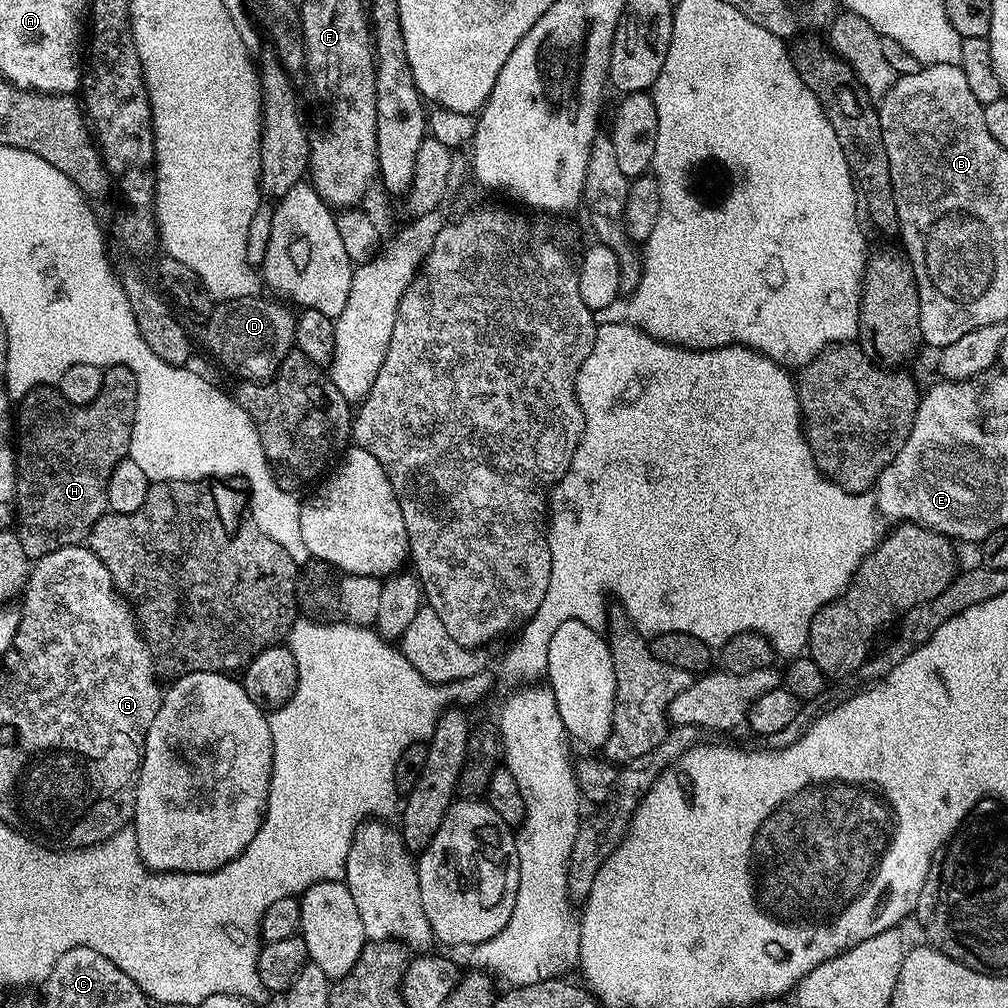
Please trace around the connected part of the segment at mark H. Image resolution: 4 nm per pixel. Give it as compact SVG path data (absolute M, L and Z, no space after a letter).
M118 366L107 369L104 373L102 390L98 390L98 398L89 404L71 404L62 398L59 387L51 384L42 384L29 391L18 401L18 407L14 412L14 451L16 453L16 502L14 505L14 524L15 534L18 542L22 542L22 550L26 550L29 561L41 560L46 554L54 554L54 550L69 548L75 544L83 545L88 539L88 533L108 511L108 499L106 498L106 486L110 482L110 474L114 474L114 466L128 456L128 446L132 441L132 423L136 413L136 379L134 374L126 366Z

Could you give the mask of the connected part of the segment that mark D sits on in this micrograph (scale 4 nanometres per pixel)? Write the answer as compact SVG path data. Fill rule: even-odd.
M249 298L246 300L226 300L213 307L211 316L206 321L204 336L208 339L208 348L244 382L263 382L271 380L280 363L293 351L296 342L296 316L288 313L280 304L271 304L265 298Z

